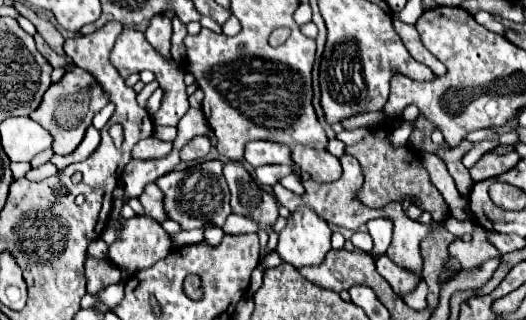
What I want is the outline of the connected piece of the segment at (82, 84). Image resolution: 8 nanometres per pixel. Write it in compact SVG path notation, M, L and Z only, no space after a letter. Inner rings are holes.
M73 66L71 70L65 72L65 76L63 76L59 82L55 82L55 84L45 92L41 106L39 106L35 112L31 112L29 116L31 116L35 122L39 122L39 124L53 136L53 152L55 152L55 154L71 154L71 152L81 144L81 140L83 140L83 136L85 136L85 130L91 126L91 118L93 118L103 106L107 106L107 102L109 102L107 98L109 98L107 92L101 88L101 84L99 84L97 80L93 80L93 76L91 76L87 70L81 70L81 68ZM75 100L85 100L85 102L89 104L89 106L87 106L87 112L81 116L79 122L73 118L73 114L69 114L71 108L77 104Z

